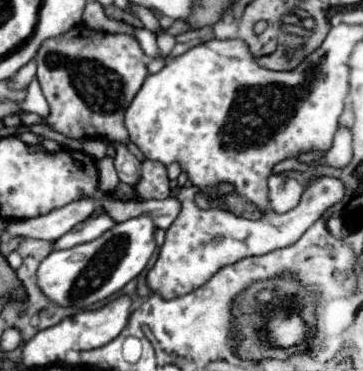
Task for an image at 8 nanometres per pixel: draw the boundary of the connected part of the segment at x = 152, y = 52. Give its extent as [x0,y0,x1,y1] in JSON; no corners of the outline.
[135,29,161,59]

